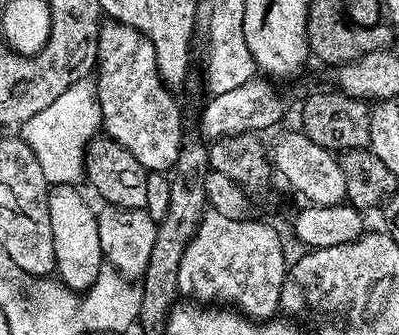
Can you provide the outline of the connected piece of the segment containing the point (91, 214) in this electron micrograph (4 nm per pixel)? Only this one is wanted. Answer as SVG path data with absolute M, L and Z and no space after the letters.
M69 184L54 185L49 191L49 226L53 226L53 250L56 273L60 283L71 291L84 293L96 281L105 266L101 238L97 234L97 212L87 205L78 187Z

